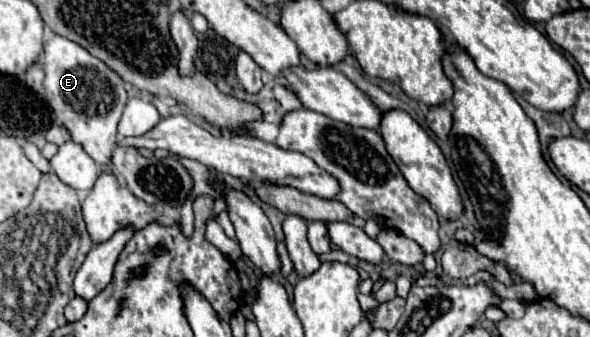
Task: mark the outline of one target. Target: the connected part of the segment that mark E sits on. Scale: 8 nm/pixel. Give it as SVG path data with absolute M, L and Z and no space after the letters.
M55 35L45 43L45 99L53 109L59 123L67 127L71 139L79 143L103 169L111 169L107 161L111 159L113 149L117 147L117 123L123 105L127 103L125 83L121 77L115 77L103 61L91 57L83 47L67 41L65 37Z

